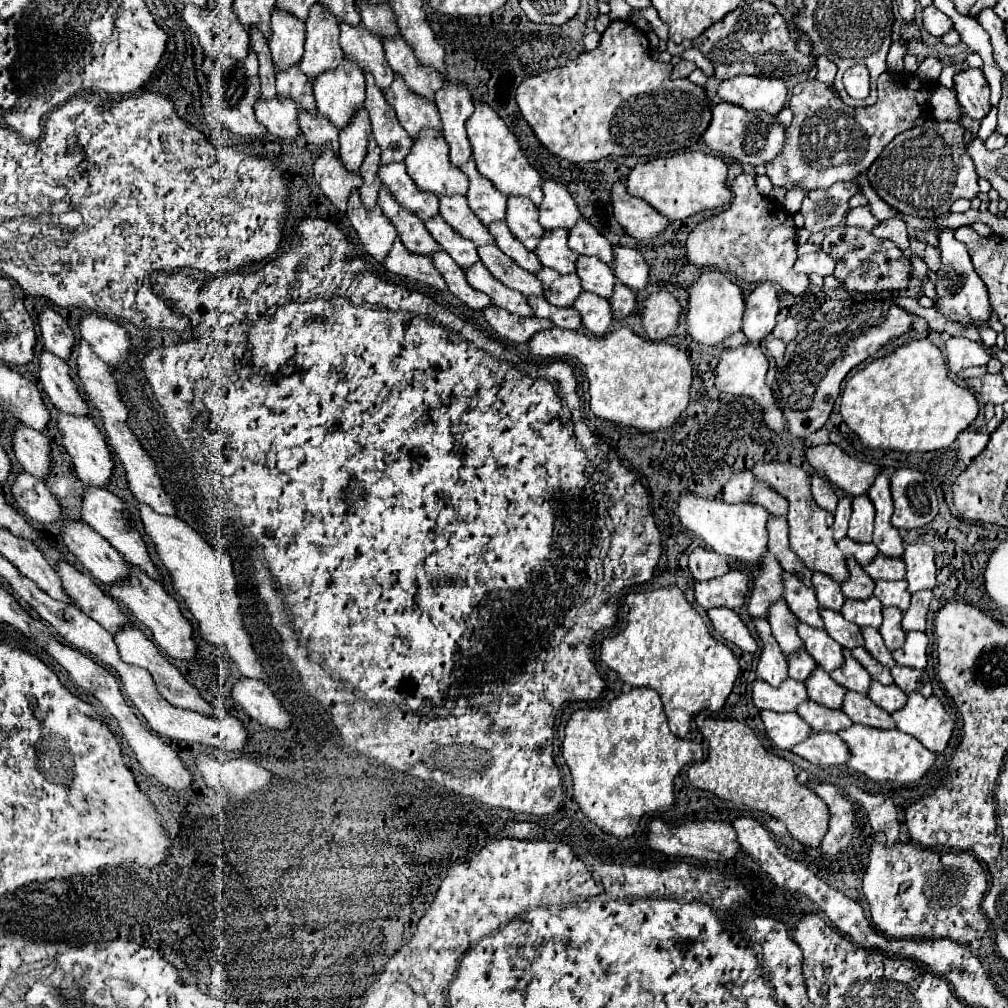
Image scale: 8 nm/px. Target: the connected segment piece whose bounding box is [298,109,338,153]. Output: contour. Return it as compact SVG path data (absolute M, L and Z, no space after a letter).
M300 109L298 125L304 137L308 139L308 143L316 143L318 147L330 143L332 151L338 153L338 129L334 129L334 125L330 125L326 117L322 117L320 113L302 113Z

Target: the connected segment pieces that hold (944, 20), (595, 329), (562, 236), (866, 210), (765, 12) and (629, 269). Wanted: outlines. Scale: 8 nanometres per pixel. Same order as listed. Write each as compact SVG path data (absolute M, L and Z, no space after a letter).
M934 5L924 7L922 15L924 15L924 29L934 37L942 37L944 33L948 33L954 27L952 19L948 15L944 15L942 11L938 11Z
M582 291L574 301L574 309L580 313L582 325L590 333L602 335L608 331L608 327L612 323L612 309L606 299Z
M552 229L544 231L542 241L534 249L536 257L544 267L550 267L558 273L574 273L578 255L568 247L568 231L566 229Z
M864 205L864 207L856 207L856 209L850 209L848 217L846 217L846 225L854 225L854 227L862 227L866 231L872 231L880 221L870 213L870 207Z
M768 1L742 3L722 21L714 23L706 33L702 33L702 37L696 37L692 43L714 63L714 77L718 81L730 79L734 75L788 79L790 75L810 71L816 65L816 59L812 55L802 55L798 51L784 17Z
M614 247L614 275L632 291L642 291L648 283L648 265L636 249Z

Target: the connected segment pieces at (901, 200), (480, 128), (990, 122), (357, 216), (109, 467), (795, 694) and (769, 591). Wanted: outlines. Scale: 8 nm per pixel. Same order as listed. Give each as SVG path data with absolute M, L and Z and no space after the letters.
M926 119L924 125L904 131L886 145L868 169L872 189L896 211L916 217L940 217L950 211L956 199L974 199L978 195L978 175L966 153L962 135L964 129L960 123L942 123L936 119Z
M476 101L474 113L466 121L468 139L472 143L472 155L478 171L488 177L498 191L504 195L522 195L528 197L534 205L542 203L542 189L540 189L540 175L538 171L528 163L524 151L520 149L520 143L516 135L506 127L502 117L484 101Z
M990 111L990 113L982 119L982 123L980 123L980 129L978 129L978 139L986 141L986 139L994 133L994 129L996 129L996 111Z
M354 189L354 193L348 197L346 215L356 229L364 249L376 257L376 261L382 261L396 237L396 229L390 225L390 221L386 221L386 217L382 217L382 209L378 205L374 209L366 209L360 201L360 193Z
M58 411L58 429L64 437L64 447L68 449L68 455L74 461L78 479L84 485L106 487L112 479L112 473L114 473L114 459L112 459L112 453L106 445L106 437L98 431L94 421L90 417L70 417L68 413Z
M790 677L780 687L772 687L762 679L756 679L752 683L752 703L758 709L770 709L776 713L794 711L806 699L808 699L808 693L804 683L794 681Z
M766 551L766 557L762 557L762 569L758 569L754 579L754 589L748 597L748 613L752 617L766 619L770 603L776 599L782 599L780 573L782 573L782 567L778 559L770 551Z

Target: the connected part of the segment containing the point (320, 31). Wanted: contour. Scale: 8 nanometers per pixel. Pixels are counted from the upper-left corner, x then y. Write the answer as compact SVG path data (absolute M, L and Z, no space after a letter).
M314 3L306 19L306 51L300 61L302 71L310 77L312 83L320 73L338 67L342 61L342 47L338 37L340 27L334 17L330 17L322 5Z

